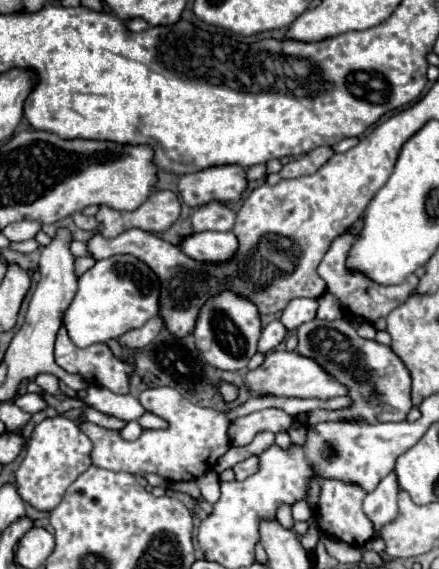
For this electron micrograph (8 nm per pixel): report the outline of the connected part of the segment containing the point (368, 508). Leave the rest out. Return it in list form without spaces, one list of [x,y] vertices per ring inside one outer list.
[[[388,474],[374,492],[370,492],[364,498],[364,514],[370,518],[370,522],[374,524],[376,536],[380,536],[380,530],[394,522],[394,518],[398,516],[398,504],[396,504],[396,496],[398,496],[398,482],[396,482],[396,474]]]

